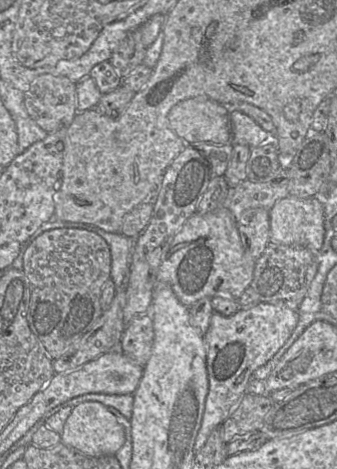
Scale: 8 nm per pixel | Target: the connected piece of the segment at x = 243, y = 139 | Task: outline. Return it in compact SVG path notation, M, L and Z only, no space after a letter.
M230 109L229 119L232 132L232 142L234 144L256 147L270 141L275 142L273 135L265 131L248 115L238 110Z

